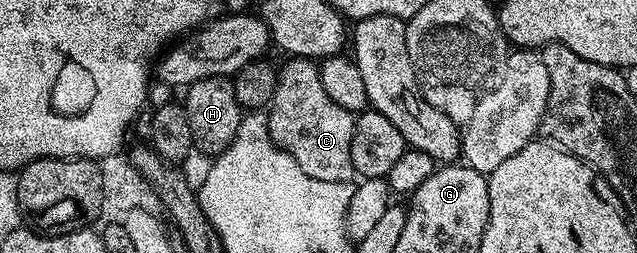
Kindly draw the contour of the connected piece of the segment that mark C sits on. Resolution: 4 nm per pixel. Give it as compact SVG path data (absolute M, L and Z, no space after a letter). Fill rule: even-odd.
M293 57L278 70L276 91L268 114L268 130L276 145L284 150L314 180L348 182L353 177L350 140L356 118L346 108L338 108L326 88L322 88L320 67L311 58ZM351 176L351 177L350 177Z

